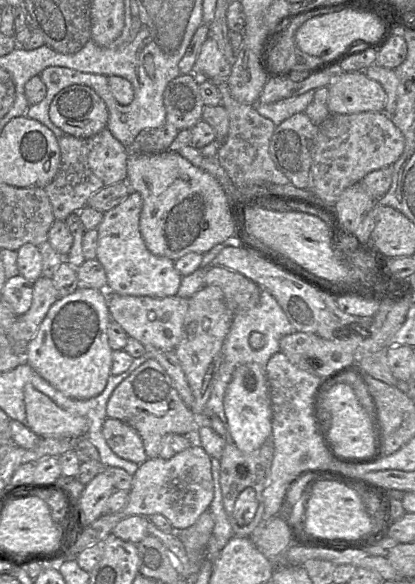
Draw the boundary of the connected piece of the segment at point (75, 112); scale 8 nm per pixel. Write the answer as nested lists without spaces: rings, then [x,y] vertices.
[[[71,85],[59,91],[49,107],[49,117],[65,134],[89,138],[107,126],[105,102],[90,87]]]

